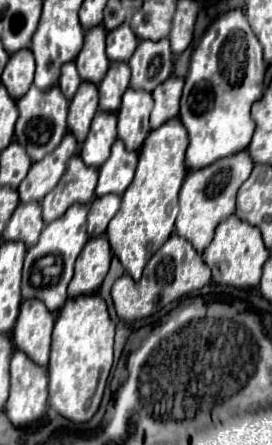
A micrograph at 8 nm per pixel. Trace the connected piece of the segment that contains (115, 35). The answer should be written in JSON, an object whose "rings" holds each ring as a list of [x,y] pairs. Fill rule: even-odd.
{"rings":[[[129,23],[119,25],[117,29],[107,33],[107,57],[109,61],[127,61],[131,59],[135,47],[137,47],[137,37],[131,31]]]}

